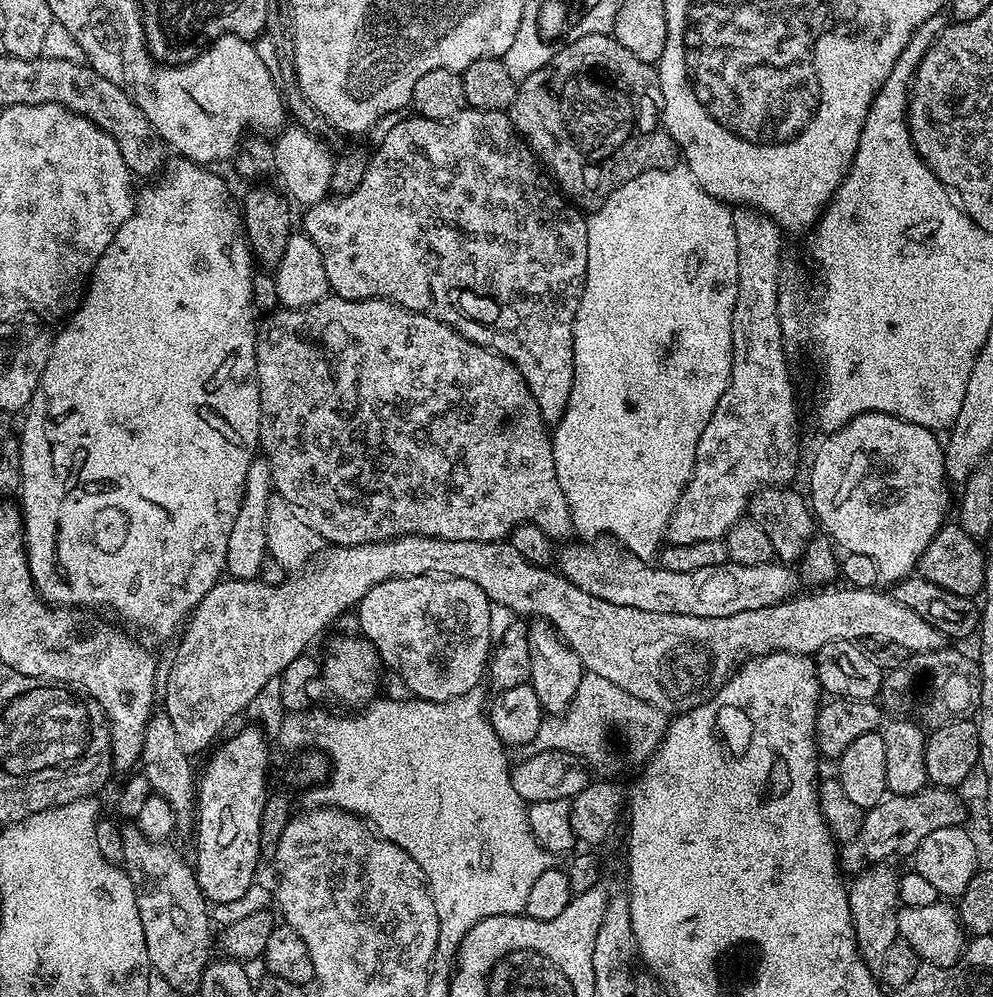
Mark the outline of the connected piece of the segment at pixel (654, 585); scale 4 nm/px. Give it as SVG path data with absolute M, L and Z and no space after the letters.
M612 542L607 543L608 544L602 545L601 548L598 548L594 544L565 543L563 545L565 548L562 549L561 552L559 549L558 552L558 564L560 560L558 568L571 584L578 586L578 590L586 590L586 594L594 594L594 598L602 598L602 602L614 602L614 606L634 606L634 610L650 610L654 614L686 614L687 616L693 616L694 618L726 618L730 614L742 614L742 610L762 610L763 608L769 608L775 604L782 604L797 591L797 589L795 590L796 576L792 573L793 569L780 562L769 562L760 565L738 565L726 563L719 564L718 566L706 566L702 570L675 571L666 570L665 568L657 566L655 563L647 562L643 557L633 555L629 549L623 546L617 546Z

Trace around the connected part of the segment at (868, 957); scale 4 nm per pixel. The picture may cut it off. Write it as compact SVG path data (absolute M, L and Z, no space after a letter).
M880 862L875 866L865 867L857 876L860 877L848 884L848 905L852 915L856 948L860 951L860 959L866 961L869 968L878 970L882 966L882 958L886 958L886 950L889 946L894 946L900 935L898 909L901 903L898 898L898 872L887 863Z

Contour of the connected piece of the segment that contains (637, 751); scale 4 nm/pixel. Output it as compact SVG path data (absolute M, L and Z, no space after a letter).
M585 671L570 706L563 716L548 718L541 723L534 744L540 750L570 750L589 765L608 764L612 760L608 753L608 728L613 728L618 735L624 736L625 750L640 766L656 751L669 723L669 717L650 706L650 702L642 702L642 698L634 698L634 694L622 690L622 686L614 686L614 682L609 682L607 678L598 678L598 674Z

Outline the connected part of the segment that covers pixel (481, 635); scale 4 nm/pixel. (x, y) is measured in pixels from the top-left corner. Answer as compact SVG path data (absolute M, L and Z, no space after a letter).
M393 576L374 586L358 605L365 640L376 647L385 669L393 668L417 700L453 700L474 690L486 676L494 641L490 634L492 601L477 584L453 576Z

